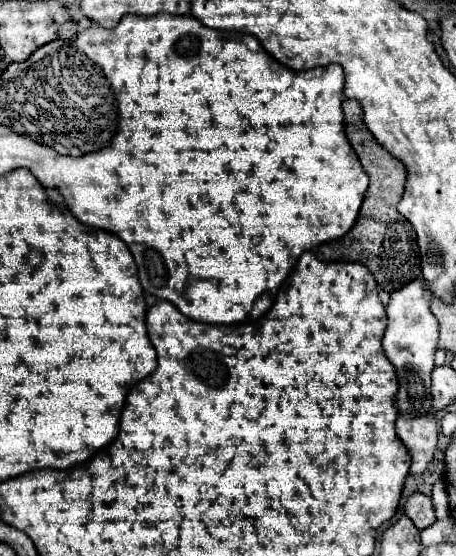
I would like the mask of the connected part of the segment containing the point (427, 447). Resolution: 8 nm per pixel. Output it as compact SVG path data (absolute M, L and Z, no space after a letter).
M433 413L419 415L419 417L399 415L397 435L405 443L405 447L409 447L409 453L413 457L411 473L421 475L433 459L437 437L439 437L439 427Z

